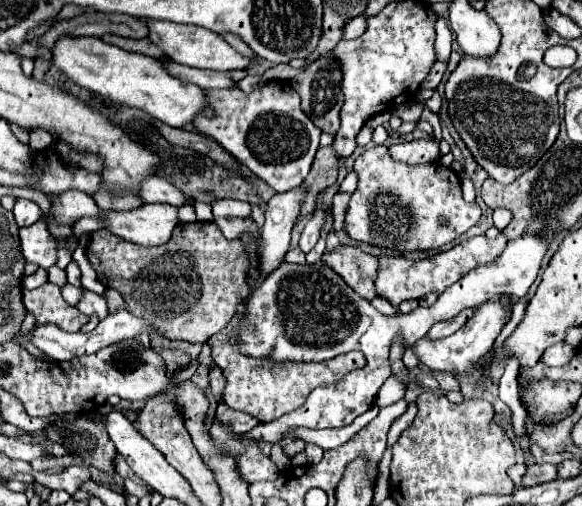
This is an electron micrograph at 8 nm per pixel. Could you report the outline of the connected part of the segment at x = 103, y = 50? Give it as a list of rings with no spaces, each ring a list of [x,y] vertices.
[[[61,36],[61,38],[57,38],[51,52],[53,52],[51,64],[57,66],[77,86],[97,92],[97,94],[109,98],[111,102],[125,104],[131,108],[141,108],[143,112],[151,114],[153,118],[157,118],[169,126],[181,128],[187,122],[191,122],[197,112],[201,112],[205,108],[201,88],[197,88],[193,84],[185,84],[179,78],[169,76],[159,60],[149,58],[145,54],[127,52],[127,50],[123,50],[115,44],[107,44],[95,36],[81,36],[81,38]]]

